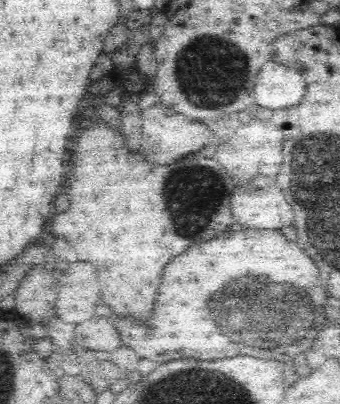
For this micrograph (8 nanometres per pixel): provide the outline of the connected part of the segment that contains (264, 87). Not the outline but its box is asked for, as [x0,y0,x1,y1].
[257,61,308,109]

